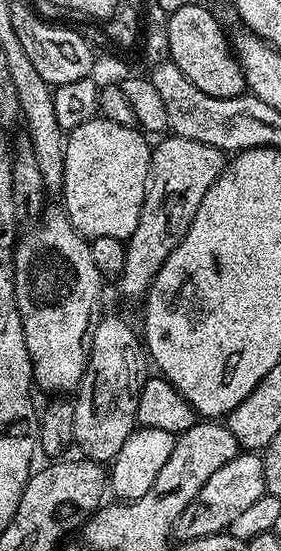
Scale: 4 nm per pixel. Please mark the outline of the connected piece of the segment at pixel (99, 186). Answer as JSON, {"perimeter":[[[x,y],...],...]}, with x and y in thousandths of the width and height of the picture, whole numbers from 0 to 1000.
{"perimeter":[[[338,212],[299,220],[299,227],[285,227],[270,234],[256,234],[231,247],[235,276],[228,278],[228,328],[221,330],[221,345],[214,359],[224,361],[228,381],[238,397],[288,426],[302,426],[310,436],[342,430],[413,430],[438,437],[459,436],[470,423],[484,423],[484,401],[498,401],[498,379],[512,372],[512,358],[520,356],[520,334],[534,328],[534,276],[541,272],[537,254],[520,254],[523,247],[509,243],[488,229],[459,230],[456,227],[413,227],[413,220],[384,220],[359,212]]]}

